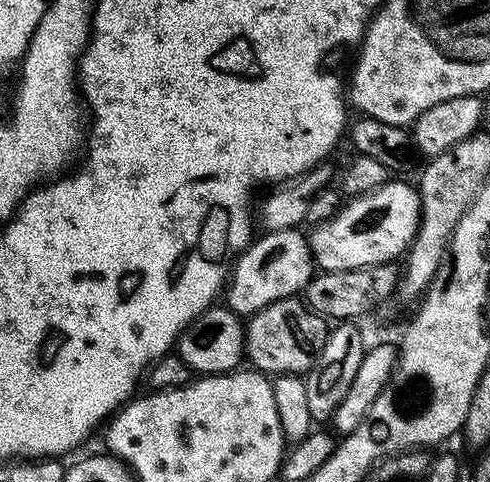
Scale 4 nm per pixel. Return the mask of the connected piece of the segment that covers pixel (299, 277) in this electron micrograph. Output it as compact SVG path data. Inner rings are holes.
M296 228L263 233L259 238L253 239L235 259L236 265L231 265L226 286L226 302L232 311L241 316L252 315L274 301L295 297L307 287L314 275L308 237Z

